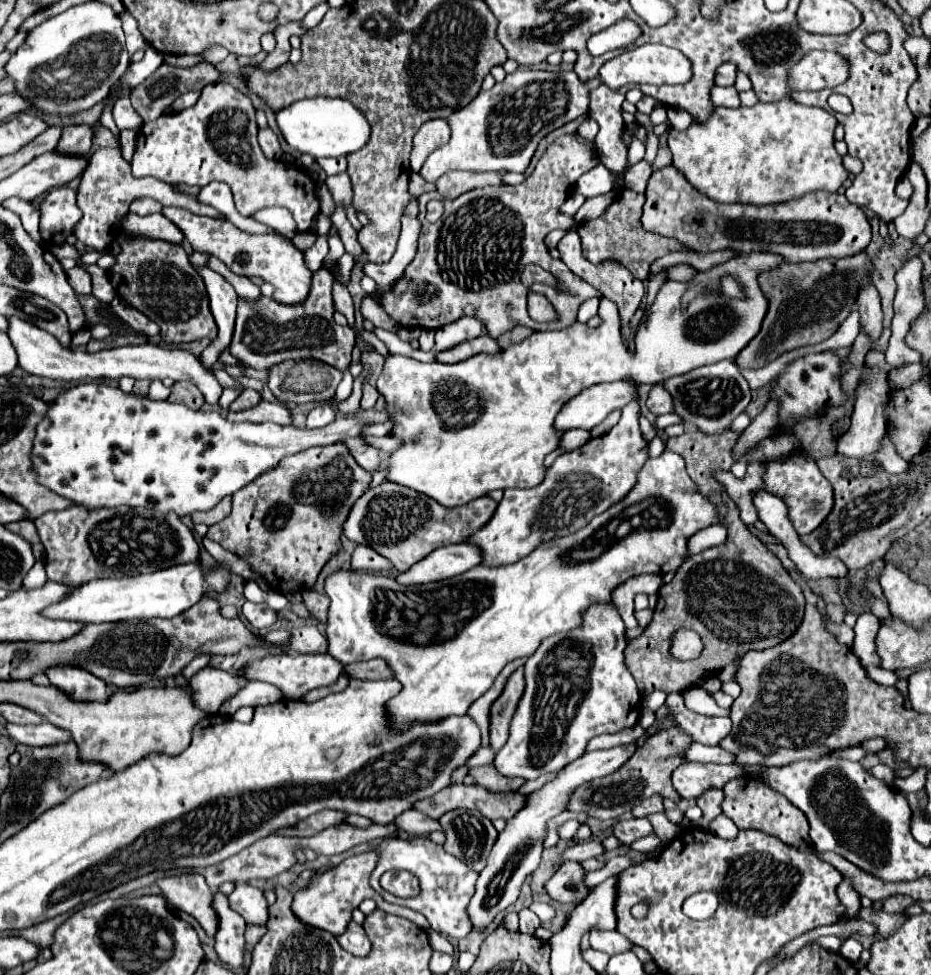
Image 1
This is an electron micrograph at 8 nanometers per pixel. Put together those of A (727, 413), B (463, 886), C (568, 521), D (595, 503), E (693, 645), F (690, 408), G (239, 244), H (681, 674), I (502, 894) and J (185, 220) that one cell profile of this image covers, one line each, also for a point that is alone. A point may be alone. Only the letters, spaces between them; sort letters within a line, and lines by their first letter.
A F
B
C D
E
G J
H
I

